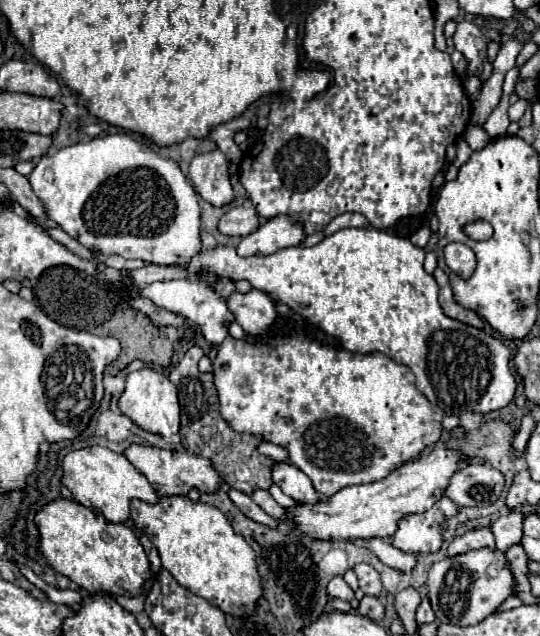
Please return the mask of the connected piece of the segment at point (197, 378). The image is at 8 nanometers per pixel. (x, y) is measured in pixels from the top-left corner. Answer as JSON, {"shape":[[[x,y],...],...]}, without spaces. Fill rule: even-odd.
{"shape":[[[192,346],[186,350],[184,358],[170,370],[168,378],[170,382],[178,388],[178,398],[180,398],[180,416],[182,416],[182,426],[180,426],[180,438],[184,448],[198,456],[204,456],[212,462],[216,472],[236,490],[242,490],[246,494],[252,494],[254,488],[264,488],[272,486],[272,476],[270,476],[270,466],[272,458],[264,456],[258,452],[258,442],[262,438],[256,438],[254,434],[240,434],[232,430],[224,418],[218,412],[218,398],[216,398],[216,388],[212,382],[212,374],[202,374],[198,372],[196,366],[196,354],[204,354],[202,348]]]}

